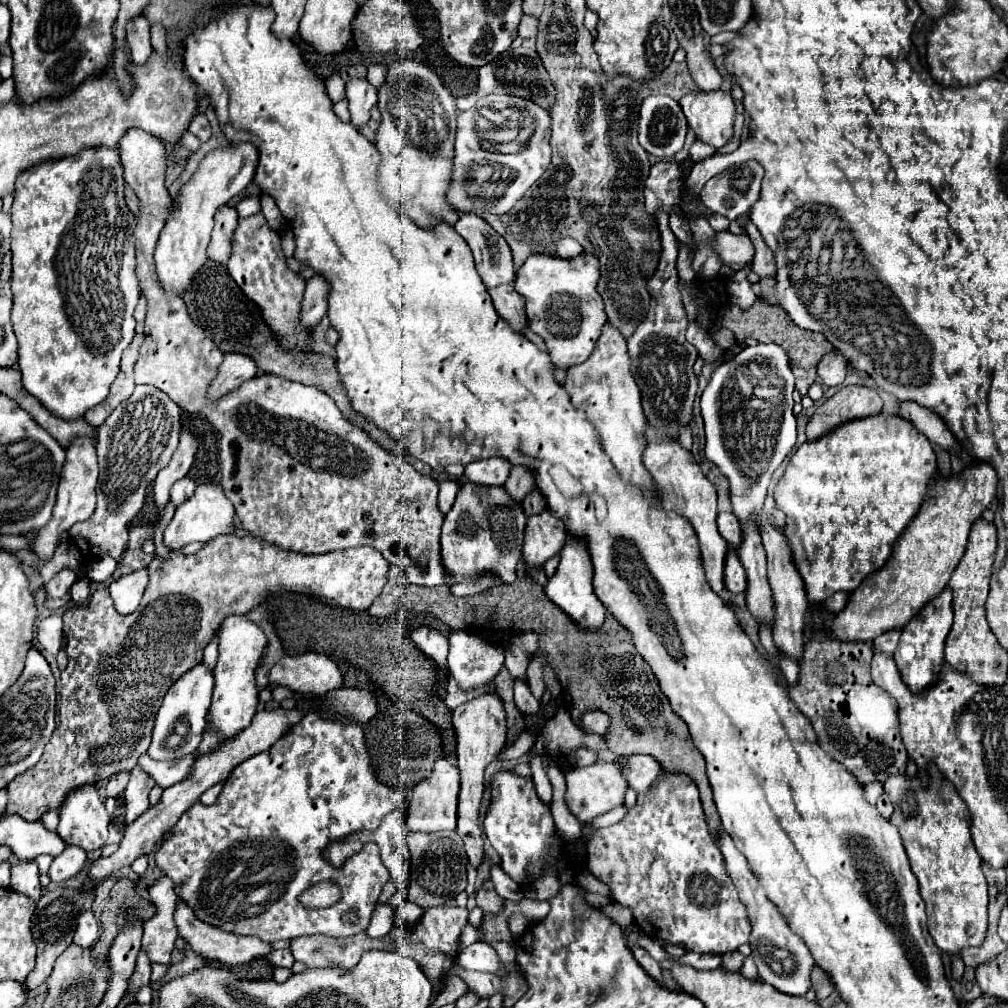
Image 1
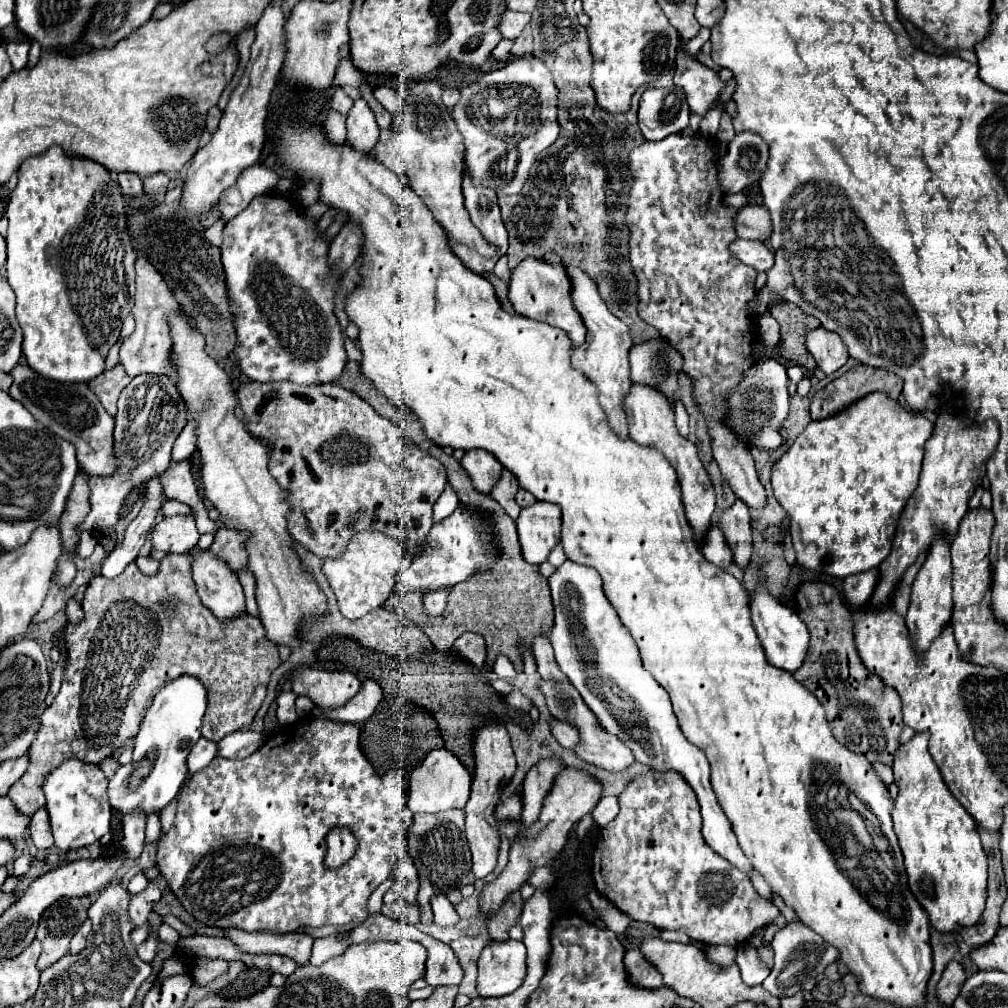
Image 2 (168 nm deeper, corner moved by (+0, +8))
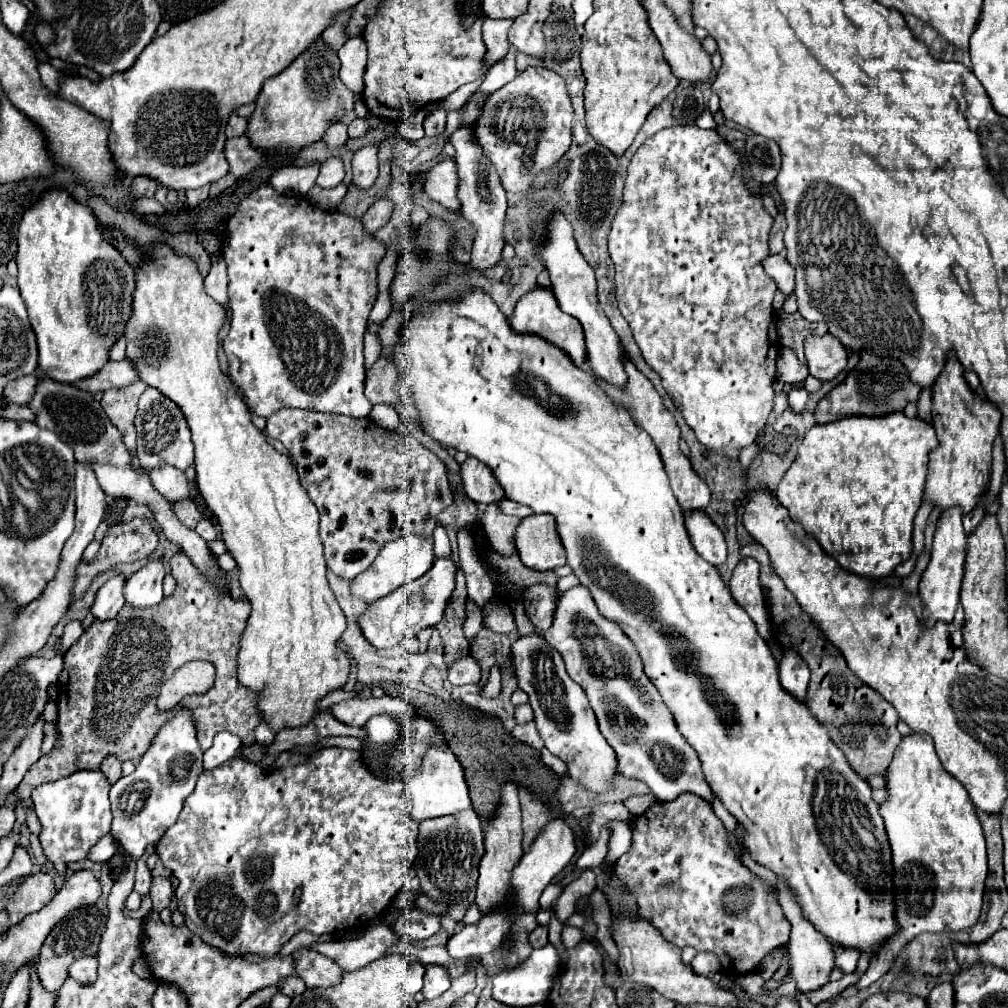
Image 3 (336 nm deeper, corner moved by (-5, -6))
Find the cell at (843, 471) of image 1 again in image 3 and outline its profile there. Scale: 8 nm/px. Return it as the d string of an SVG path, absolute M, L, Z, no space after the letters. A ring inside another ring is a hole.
M903 412L879 418L853 416L835 424L819 424L805 432L799 454L783 474L775 496L789 510L791 518L805 528L807 536L815 538L843 570L863 578L883 578L911 556L913 518L921 506L931 448L937 448L933 424L909 418Z

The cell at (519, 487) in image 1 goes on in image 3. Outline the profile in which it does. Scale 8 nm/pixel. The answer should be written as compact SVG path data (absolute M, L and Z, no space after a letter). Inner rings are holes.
M493 502L483 512L481 520L483 520L483 530L487 534L489 544L499 554L509 556L511 552L515 552L515 530L517 530L521 518L503 514L499 508L499 502Z

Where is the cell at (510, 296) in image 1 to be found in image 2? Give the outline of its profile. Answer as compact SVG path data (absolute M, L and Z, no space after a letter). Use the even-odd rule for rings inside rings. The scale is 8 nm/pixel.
M416 82L410 86L410 94L402 108L402 114L394 120L394 136L390 148L404 160L410 188L424 200L436 222L446 230L452 252L474 272L492 270L500 254L490 246L478 228L472 226L462 198L462 174L464 174L464 146L462 136L450 116L450 110L440 102L442 86L438 82Z

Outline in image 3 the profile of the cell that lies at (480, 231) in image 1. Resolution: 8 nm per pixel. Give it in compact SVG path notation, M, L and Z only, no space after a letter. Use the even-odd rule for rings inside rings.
M475 96L463 114L461 128L451 134L451 144L455 148L455 160L459 162L459 200L461 200L461 214L463 218L475 228L475 240L473 240L473 254L471 254L471 266L473 268L489 268L499 264L501 250L505 246L505 210L507 210L507 198L503 188L499 186L499 176L495 176L495 168L479 156L479 148L471 144L471 124L475 124L475 116L479 116L479 104L483 104L485 96Z

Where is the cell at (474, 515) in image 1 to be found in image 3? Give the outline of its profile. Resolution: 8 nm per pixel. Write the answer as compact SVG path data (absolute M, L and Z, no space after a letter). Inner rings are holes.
M435 558L433 566L421 578L397 588L383 600L375 600L375 604L371 604L369 610L359 618L365 638L377 648L391 648L401 638L417 636L419 630L435 626L443 618L445 604L455 590L455 570L457 568L451 558Z

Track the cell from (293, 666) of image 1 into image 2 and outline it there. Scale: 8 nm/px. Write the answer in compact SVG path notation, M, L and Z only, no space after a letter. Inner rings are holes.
M300 666L292 678L292 690L308 696L320 708L338 708L354 698L362 682L350 672L328 672Z

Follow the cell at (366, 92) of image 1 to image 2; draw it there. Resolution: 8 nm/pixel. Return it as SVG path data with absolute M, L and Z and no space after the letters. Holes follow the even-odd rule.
M362 98L354 102L354 108L350 110L348 120L346 120L346 128L348 128L346 144L354 148L356 152L368 154L378 144L380 128L376 124L372 108Z

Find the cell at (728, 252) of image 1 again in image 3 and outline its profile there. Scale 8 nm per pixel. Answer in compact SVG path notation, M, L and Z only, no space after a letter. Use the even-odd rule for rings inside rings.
M773 254L773 256L767 256L761 266L765 268L765 272L775 280L777 288L789 296L793 294L795 290L795 270L791 268L791 264L787 262L787 258L783 254Z

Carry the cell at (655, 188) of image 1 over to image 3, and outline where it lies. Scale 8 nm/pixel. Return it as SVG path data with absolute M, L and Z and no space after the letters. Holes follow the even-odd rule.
M669 126L657 132L653 138L647 138L639 150L633 154L627 180L623 188L623 204L613 220L611 234L609 234L609 254L615 264L615 292L621 314L629 322L633 336L643 352L643 358L651 368L661 376L663 388L673 398L675 406L683 414L685 422L693 428L697 440L711 452L717 452L727 458L739 458L741 448L751 446L757 440L759 430L765 426L769 412L773 410L773 380L775 380L775 358L777 358L777 318L773 314L773 292L777 284L763 272L761 262L769 256L767 252L767 236L771 230L773 218L763 210L763 204L757 196L753 196L741 174L741 158L731 150L731 146L715 132L715 130L701 130L697 126Z

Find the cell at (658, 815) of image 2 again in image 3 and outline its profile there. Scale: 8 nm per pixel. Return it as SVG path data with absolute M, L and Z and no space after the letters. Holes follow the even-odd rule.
M681 794L671 802L655 800L641 818L631 816L627 824L633 842L629 852L617 860L615 876L627 892L637 898L639 916L655 926L665 940L679 948L691 946L699 952L713 952L719 956L721 968L733 974L757 970L763 956L773 948L787 944L791 932L789 920L783 916L783 910L767 884L735 858L727 842L727 832L711 804L695 794Z

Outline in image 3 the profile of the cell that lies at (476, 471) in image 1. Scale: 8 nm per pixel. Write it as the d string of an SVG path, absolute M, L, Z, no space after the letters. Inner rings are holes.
M467 458L461 464L461 478L467 496L477 504L491 504L505 496L503 486L497 482L491 468L477 458Z

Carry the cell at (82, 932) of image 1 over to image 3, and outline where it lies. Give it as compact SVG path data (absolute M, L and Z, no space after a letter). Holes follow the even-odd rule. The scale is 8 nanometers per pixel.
M83 956L75 960L69 968L69 976L79 980L81 984L91 984L97 978L97 958L95 956Z

